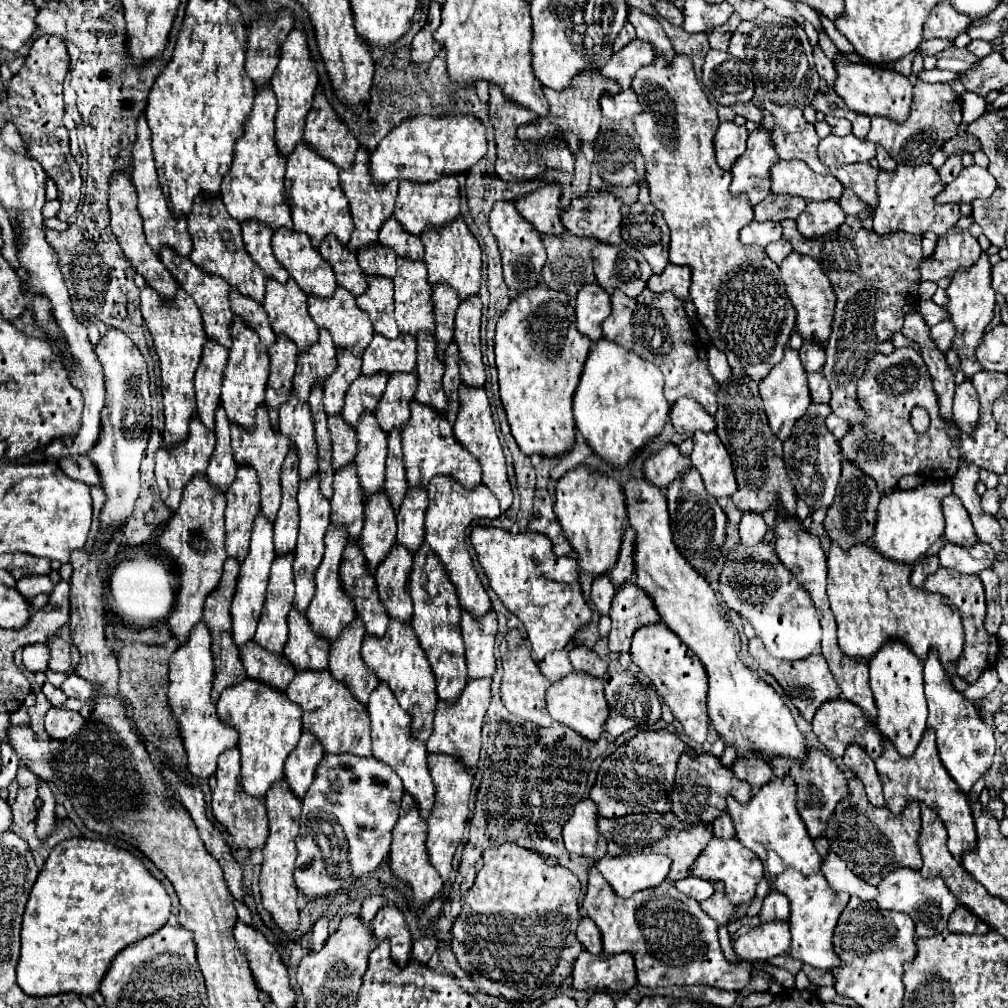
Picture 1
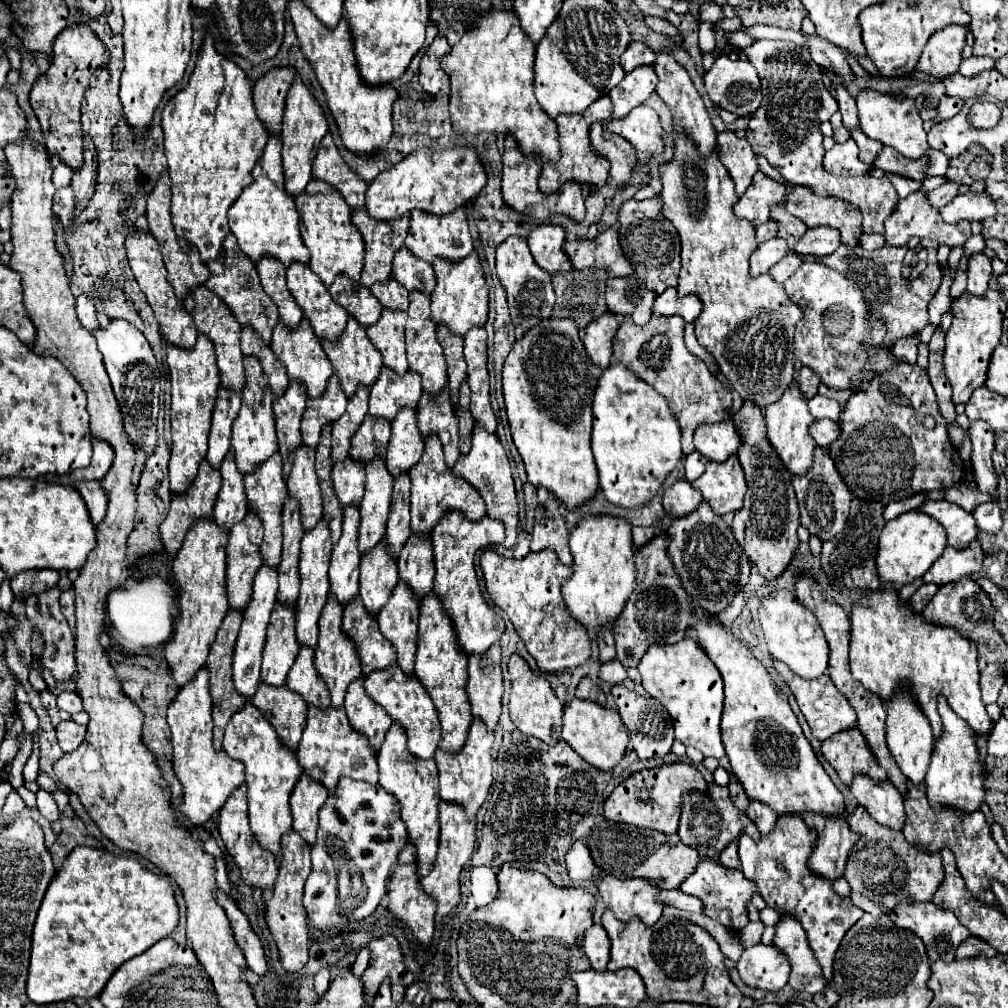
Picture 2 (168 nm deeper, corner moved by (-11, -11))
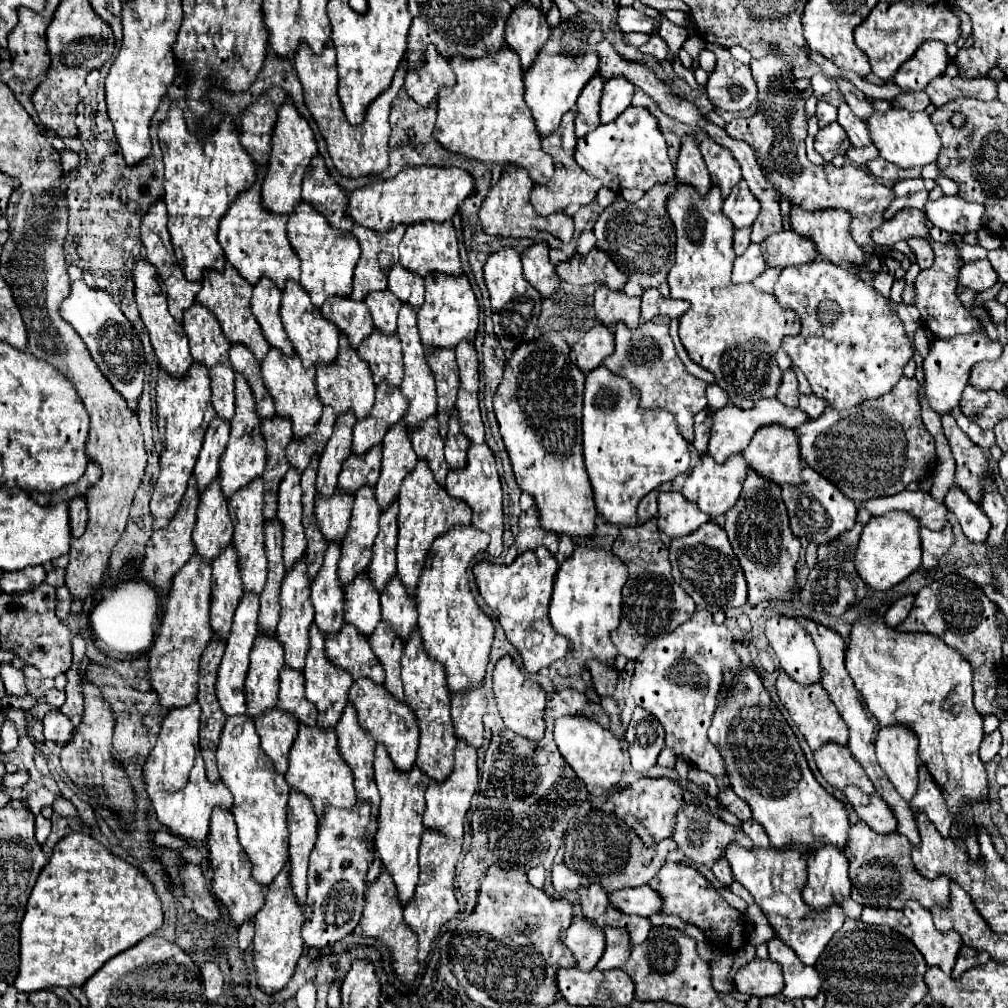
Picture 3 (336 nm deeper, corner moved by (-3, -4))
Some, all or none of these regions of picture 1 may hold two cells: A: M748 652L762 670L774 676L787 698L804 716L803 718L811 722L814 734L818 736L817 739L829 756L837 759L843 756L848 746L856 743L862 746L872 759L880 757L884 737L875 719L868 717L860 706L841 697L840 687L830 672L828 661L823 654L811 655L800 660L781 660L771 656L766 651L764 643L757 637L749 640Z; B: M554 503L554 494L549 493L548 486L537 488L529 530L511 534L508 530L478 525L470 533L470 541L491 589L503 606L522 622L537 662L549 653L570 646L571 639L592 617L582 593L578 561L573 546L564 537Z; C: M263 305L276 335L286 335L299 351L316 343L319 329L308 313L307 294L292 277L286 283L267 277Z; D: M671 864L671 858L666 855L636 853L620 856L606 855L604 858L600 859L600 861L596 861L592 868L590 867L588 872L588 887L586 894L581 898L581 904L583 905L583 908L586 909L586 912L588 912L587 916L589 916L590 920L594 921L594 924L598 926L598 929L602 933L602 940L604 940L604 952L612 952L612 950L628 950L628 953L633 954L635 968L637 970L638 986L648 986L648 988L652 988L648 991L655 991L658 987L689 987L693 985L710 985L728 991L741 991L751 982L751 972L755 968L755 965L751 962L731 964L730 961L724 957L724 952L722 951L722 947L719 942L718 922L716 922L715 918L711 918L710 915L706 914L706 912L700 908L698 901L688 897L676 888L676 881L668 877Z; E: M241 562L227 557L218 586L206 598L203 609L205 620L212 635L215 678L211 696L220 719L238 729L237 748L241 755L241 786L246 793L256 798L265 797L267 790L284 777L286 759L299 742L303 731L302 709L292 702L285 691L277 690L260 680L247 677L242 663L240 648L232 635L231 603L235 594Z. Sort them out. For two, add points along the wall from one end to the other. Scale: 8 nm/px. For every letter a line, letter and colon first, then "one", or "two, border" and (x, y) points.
A: two, border (840, 697), (825, 701), (814, 713), (811, 723)
B: two, border (529, 530), (542, 533), (558, 555), (573, 555)
C: one
D: two, border (595, 864), (611, 889), (624, 898), (639, 889), (655, 886), (667, 877)
E: two, border (247, 677), (229, 685), (219, 695), (215, 703)

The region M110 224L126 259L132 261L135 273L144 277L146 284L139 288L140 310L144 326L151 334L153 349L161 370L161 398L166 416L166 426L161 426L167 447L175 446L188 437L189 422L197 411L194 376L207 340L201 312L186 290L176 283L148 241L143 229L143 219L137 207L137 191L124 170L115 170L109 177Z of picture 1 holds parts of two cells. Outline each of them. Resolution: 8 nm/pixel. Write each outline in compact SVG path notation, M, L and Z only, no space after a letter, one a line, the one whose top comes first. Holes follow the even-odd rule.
M115 170L109 177L109 199L107 200L110 212L110 224L113 234L116 235L126 259L132 261L135 273L144 277L144 280L166 301L171 301L178 288L176 279L168 271L148 241L143 229L143 219L137 207L137 191L130 176L124 170Z
M149 284L139 288L140 310L144 326L151 334L153 349L159 360L161 370L161 398L166 416L166 426L161 426L163 441L167 447L175 446L188 437L189 422L197 411L195 400L194 376L201 360L203 346L207 340L201 312L196 302L186 290L178 285L171 301L158 294Z

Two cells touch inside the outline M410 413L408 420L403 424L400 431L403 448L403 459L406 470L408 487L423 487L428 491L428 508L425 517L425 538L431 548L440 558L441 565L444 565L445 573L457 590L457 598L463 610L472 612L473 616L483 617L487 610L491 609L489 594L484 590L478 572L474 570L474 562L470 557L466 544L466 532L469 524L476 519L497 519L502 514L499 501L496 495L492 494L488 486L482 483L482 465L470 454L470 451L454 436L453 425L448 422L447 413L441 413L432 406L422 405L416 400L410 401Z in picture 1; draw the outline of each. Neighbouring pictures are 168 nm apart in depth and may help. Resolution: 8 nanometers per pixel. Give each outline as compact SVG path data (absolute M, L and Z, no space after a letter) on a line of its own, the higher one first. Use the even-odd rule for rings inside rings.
M414 399L410 401L409 408L411 414L400 431L408 487L427 488L435 475L452 476L452 479L460 482L466 489L482 483L482 465L458 442L453 425L448 422L447 413L422 405Z
M435 475L429 482L427 491L429 503L426 509L424 541L440 558L445 573L449 574L456 587L460 607L472 612L473 616L483 617L487 610L491 609L491 600L482 586L478 572L474 570L474 562L466 544L466 529L478 518L497 519L504 514L499 501L485 484L480 483L474 488L466 489L460 482L452 479L452 476L447 475Z

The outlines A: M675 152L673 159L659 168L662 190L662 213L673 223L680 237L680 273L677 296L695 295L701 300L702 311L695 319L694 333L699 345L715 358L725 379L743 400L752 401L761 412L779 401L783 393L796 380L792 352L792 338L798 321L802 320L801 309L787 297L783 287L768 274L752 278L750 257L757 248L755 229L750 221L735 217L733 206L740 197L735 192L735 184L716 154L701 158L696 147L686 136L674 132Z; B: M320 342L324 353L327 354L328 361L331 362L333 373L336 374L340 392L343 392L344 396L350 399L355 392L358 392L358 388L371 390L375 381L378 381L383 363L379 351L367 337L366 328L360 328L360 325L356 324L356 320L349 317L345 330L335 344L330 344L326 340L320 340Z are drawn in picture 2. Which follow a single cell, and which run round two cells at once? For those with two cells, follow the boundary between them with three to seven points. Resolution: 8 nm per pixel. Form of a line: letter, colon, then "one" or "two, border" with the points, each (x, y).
A: one
B: one

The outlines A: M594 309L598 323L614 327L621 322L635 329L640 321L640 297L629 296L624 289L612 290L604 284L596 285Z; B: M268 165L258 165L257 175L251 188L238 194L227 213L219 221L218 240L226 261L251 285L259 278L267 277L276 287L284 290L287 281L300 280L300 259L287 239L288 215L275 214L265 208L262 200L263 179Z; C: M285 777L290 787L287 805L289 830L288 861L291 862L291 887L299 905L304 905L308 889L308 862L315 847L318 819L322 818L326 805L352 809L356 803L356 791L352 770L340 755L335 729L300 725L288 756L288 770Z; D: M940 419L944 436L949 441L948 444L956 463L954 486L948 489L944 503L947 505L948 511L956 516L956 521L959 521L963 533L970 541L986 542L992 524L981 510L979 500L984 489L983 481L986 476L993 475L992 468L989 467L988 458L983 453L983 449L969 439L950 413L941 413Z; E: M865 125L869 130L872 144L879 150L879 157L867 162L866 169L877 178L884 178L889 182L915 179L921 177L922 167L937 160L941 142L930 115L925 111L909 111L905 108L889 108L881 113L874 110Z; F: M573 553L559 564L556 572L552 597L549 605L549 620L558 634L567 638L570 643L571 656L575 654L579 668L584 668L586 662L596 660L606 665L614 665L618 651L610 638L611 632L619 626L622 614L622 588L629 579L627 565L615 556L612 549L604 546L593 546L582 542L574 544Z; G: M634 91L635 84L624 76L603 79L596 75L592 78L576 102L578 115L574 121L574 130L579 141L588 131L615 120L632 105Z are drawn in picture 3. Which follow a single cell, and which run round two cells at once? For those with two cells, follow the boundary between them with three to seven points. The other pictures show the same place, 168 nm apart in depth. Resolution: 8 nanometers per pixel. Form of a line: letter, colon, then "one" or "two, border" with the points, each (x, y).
A: one
B: one
C: two, border (290, 789), (297, 789), (307, 797), (318, 818)
D: two, border (954, 486), (956, 485), (973, 501), (978, 503)
E: two, border (879, 156), (884, 157), (900, 168), (909, 168), (912, 165), (922, 166)
F: one
G: two, border (603, 79), (599, 100), (599, 121), (601, 123)

